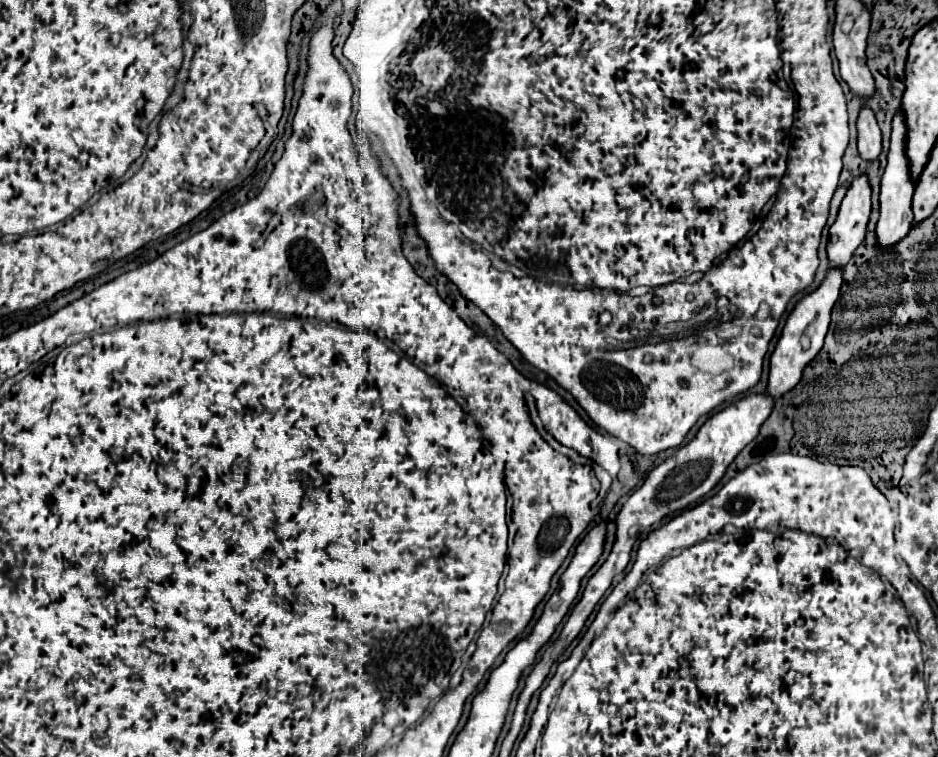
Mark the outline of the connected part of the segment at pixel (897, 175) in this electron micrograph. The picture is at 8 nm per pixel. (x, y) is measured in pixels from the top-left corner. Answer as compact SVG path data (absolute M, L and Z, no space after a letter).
M903 109L897 111L897 115L893 117L893 131L891 131L891 149L889 149L889 155L887 155L887 167L885 167L885 173L881 177L881 197L879 197L879 203L881 203L881 217L879 217L879 223L877 223L877 243L881 247L889 247L889 245L895 245L897 241L901 241L901 237L905 237L905 233L909 233L911 225L913 225L913 211L911 211L911 197L913 197L913 191L915 191L915 183L911 179L911 169L909 169L909 159L907 159L907 153L905 153L905 133L907 133L907 127L905 127L905 113Z

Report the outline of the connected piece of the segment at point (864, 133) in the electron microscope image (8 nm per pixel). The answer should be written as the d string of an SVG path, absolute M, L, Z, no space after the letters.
M863 107L857 119L857 133L859 133L859 155L863 161L871 163L881 155L881 131L875 121L871 109Z

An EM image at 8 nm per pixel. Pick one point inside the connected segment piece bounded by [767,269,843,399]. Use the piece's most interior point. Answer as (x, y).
(806, 327)

